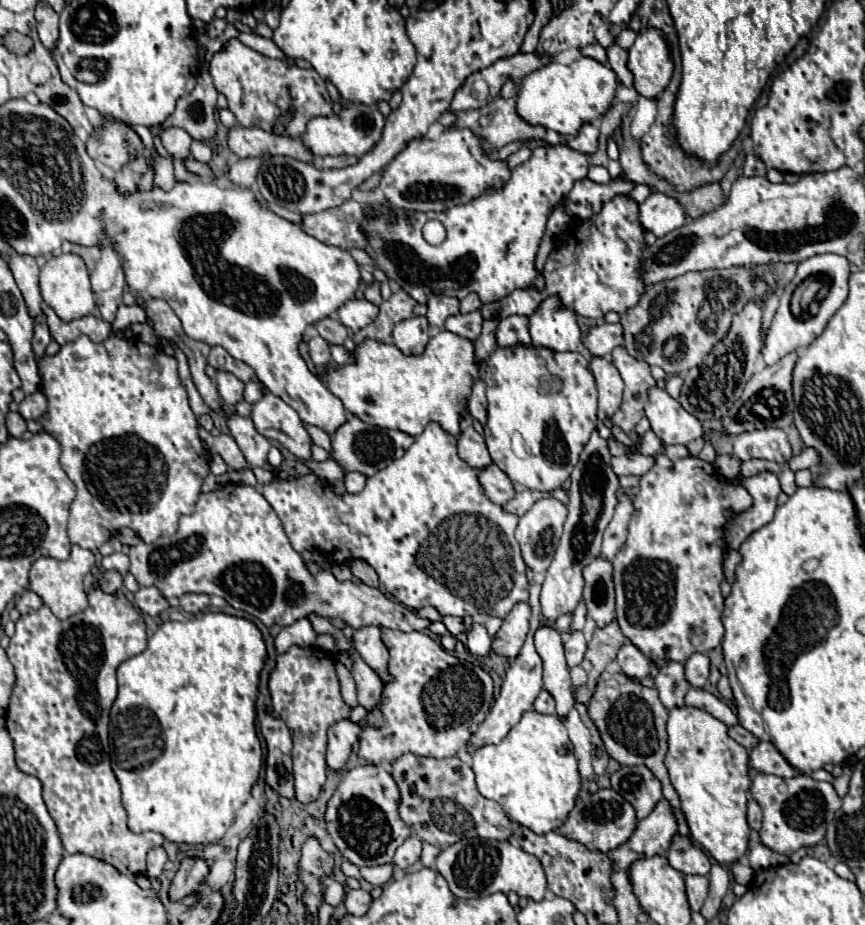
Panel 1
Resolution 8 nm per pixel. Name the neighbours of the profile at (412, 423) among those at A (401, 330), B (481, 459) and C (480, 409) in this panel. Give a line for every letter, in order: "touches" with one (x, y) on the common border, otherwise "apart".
A: touches (411, 354)
B: touches (460, 425)
C: touches (469, 395)

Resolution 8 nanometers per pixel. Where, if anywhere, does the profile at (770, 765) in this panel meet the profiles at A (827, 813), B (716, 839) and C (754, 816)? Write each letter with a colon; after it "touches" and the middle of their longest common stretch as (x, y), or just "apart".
A: touches (776, 774)
B: touches (748, 760)
C: apart

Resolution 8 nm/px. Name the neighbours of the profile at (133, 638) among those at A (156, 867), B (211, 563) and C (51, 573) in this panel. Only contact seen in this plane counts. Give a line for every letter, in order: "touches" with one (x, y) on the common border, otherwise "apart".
A: touches (146, 855)
B: apart
C: touches (71, 614)

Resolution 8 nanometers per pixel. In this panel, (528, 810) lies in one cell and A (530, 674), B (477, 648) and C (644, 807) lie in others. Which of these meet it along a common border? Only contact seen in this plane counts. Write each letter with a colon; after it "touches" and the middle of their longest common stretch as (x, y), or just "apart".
A: touches (504, 735)
B: apart
C: apart

